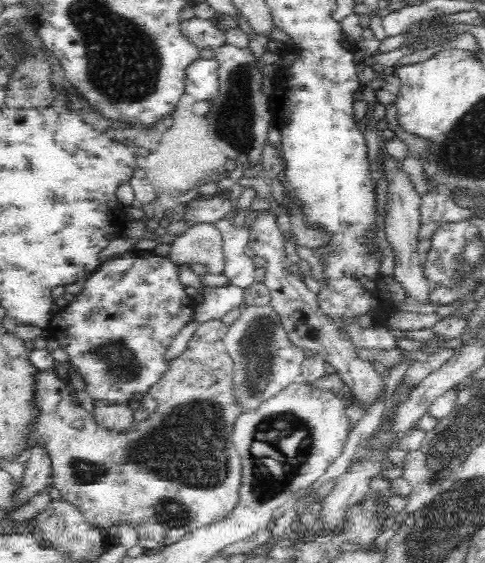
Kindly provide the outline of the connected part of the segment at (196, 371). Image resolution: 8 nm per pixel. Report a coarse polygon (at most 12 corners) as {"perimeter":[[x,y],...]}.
{"perimeter":[[221,319],[126,432],[53,371],[24,448],[93,526],[175,544],[239,504]]}

